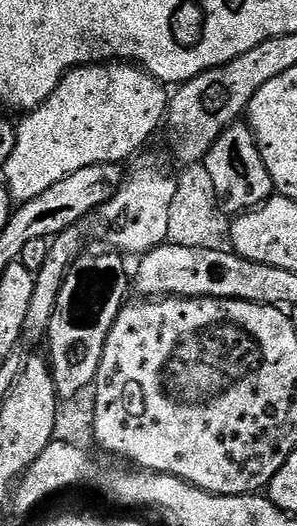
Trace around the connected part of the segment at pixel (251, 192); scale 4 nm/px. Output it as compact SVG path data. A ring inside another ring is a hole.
M245 121L235 122L220 135L207 152L204 163L212 176L215 200L226 215L237 216L247 210L255 210L275 193L274 181L264 164L264 156L260 156L254 134Z

